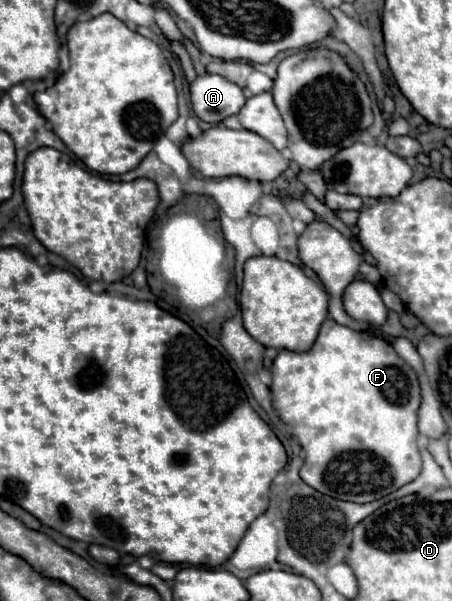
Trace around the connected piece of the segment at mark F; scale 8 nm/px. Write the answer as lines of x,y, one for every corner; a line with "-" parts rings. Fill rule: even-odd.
332,318
324,320
314,346
306,352
280,350
272,364
272,406
280,420
292,428
306,452
300,478
338,500
374,502
404,484
412,482
422,470
422,458
416,444
420,382
416,372
396,354
392,344
372,332
346,328

